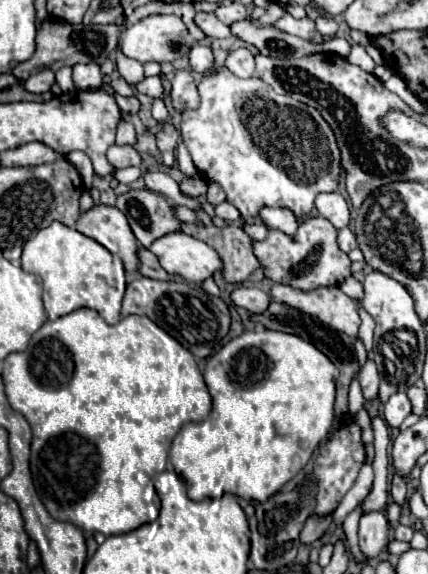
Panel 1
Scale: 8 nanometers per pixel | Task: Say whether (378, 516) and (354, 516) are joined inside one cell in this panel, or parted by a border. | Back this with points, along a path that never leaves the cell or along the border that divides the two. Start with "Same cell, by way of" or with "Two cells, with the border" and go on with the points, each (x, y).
Two cells, with the border (363, 513), (360, 516), (360, 521), (357, 525), (357, 535), (359, 538), (359, 549), (363, 552), (363, 555), (365, 555), (366, 560)

